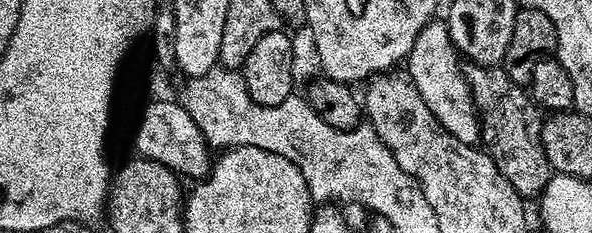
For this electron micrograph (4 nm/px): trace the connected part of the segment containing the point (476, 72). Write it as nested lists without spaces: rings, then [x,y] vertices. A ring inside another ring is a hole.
[[[465,62],[461,69],[471,86],[473,101],[481,118],[481,140],[495,166],[522,198],[540,197],[549,185],[551,169],[543,150],[543,116],[538,105],[522,85],[516,84],[506,74],[504,67]]]

